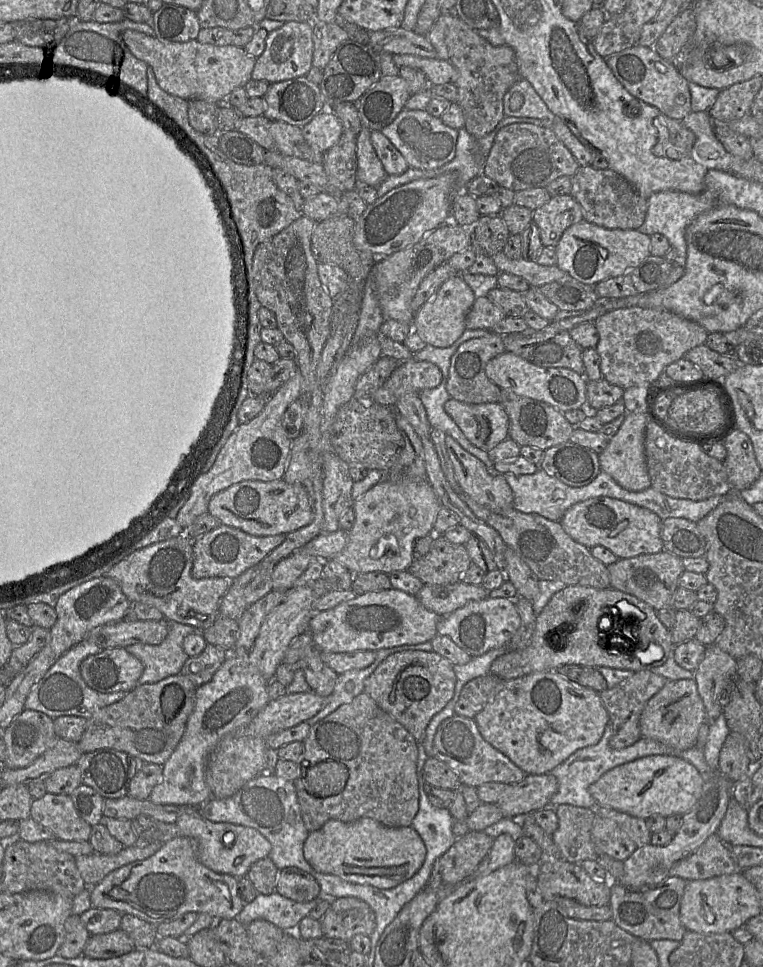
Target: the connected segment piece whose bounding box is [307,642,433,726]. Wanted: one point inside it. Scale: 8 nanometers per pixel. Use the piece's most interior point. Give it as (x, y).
(349, 684)

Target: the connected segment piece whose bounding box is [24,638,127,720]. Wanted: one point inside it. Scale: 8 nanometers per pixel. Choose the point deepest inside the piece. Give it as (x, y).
(62, 691)

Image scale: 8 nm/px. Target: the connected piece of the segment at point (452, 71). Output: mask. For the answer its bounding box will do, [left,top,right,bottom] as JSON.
[393,54,456,86]

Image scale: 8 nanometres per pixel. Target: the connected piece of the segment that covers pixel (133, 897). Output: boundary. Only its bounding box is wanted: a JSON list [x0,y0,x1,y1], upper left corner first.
[88,836,246,926]

